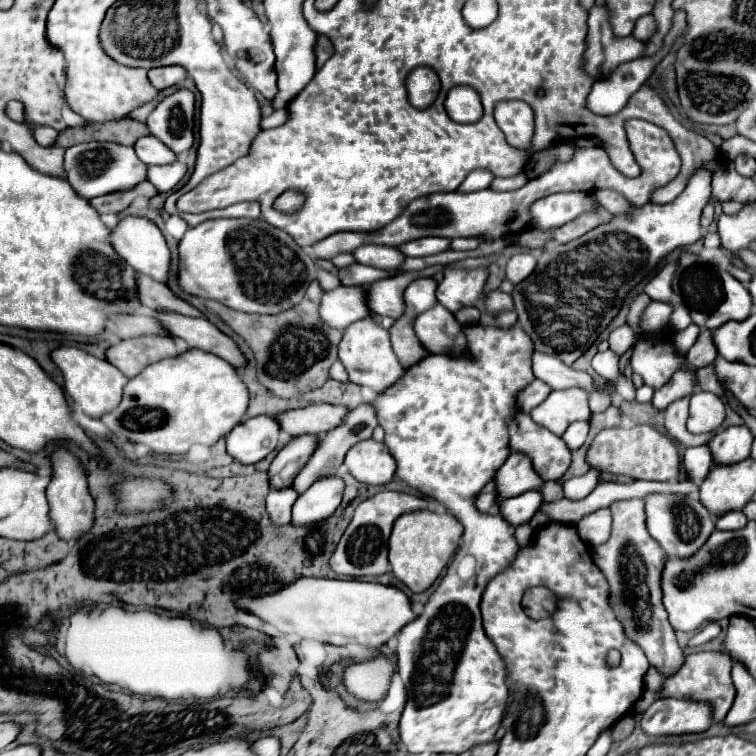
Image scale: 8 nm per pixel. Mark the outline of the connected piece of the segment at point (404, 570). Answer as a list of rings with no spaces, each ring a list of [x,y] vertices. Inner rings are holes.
[[[410,511],[396,519],[390,545],[388,559],[392,573],[414,593],[426,591],[448,565],[450,557],[458,549],[458,537],[462,535],[462,525],[452,513],[434,513],[434,511]]]

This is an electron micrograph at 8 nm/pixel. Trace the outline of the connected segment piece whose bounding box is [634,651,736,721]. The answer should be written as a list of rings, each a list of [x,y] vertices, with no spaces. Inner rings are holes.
[[[702,651],[702,653],[686,655],[686,661],[684,661],[682,669],[662,683],[660,692],[654,693],[645,689],[640,699],[636,701],[634,709],[638,713],[643,713],[652,703],[657,699],[662,699],[662,697],[712,701],[712,705],[714,705],[714,721],[722,721],[726,717],[728,709],[732,707],[732,701],[734,701],[734,695],[736,695],[736,689],[734,689],[732,679],[730,679],[730,667],[732,667],[732,659],[730,659],[730,655],[726,655],[722,651]]]

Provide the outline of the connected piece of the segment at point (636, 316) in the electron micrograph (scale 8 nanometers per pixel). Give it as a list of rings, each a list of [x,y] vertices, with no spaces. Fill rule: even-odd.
[[[641,293],[636,295],[629,304],[627,324],[634,330],[638,337],[640,337],[643,332],[639,327],[640,316],[650,302],[650,297],[645,293]]]

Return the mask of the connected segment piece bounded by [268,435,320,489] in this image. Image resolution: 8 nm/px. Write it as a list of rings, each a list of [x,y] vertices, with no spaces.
[[[298,435],[292,437],[272,459],[268,467],[270,485],[276,489],[290,487],[294,477],[300,473],[300,469],[308,463],[310,455],[318,447],[320,437],[316,435]]]

